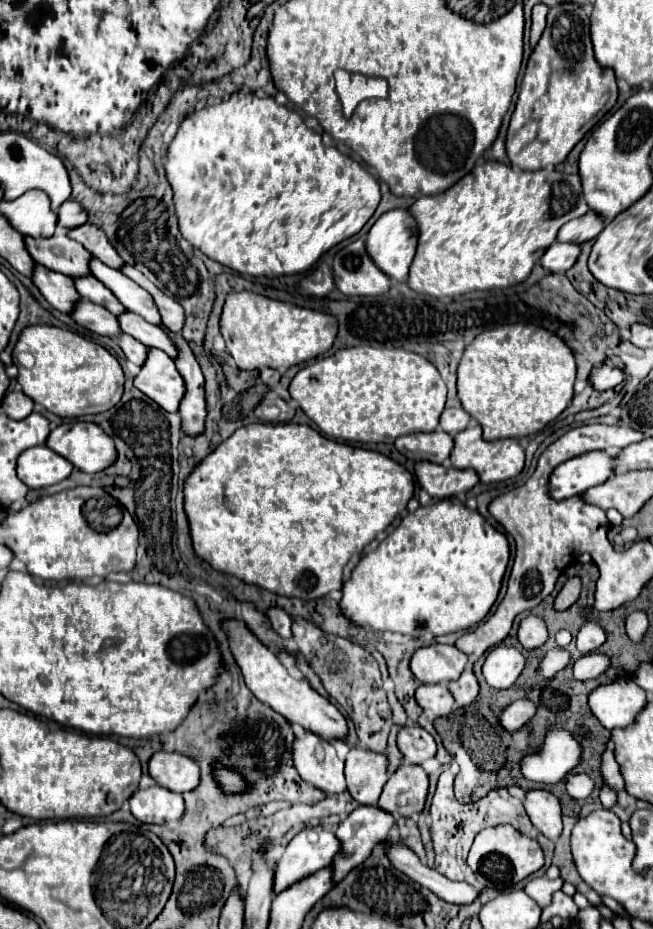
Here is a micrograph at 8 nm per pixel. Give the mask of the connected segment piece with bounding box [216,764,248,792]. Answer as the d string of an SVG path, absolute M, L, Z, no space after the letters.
M216 764L216 778L218 778L218 782L222 782L222 786L228 788L228 792L244 792L248 788L248 784L242 780L240 774L226 772L226 768L222 768L222 764Z

